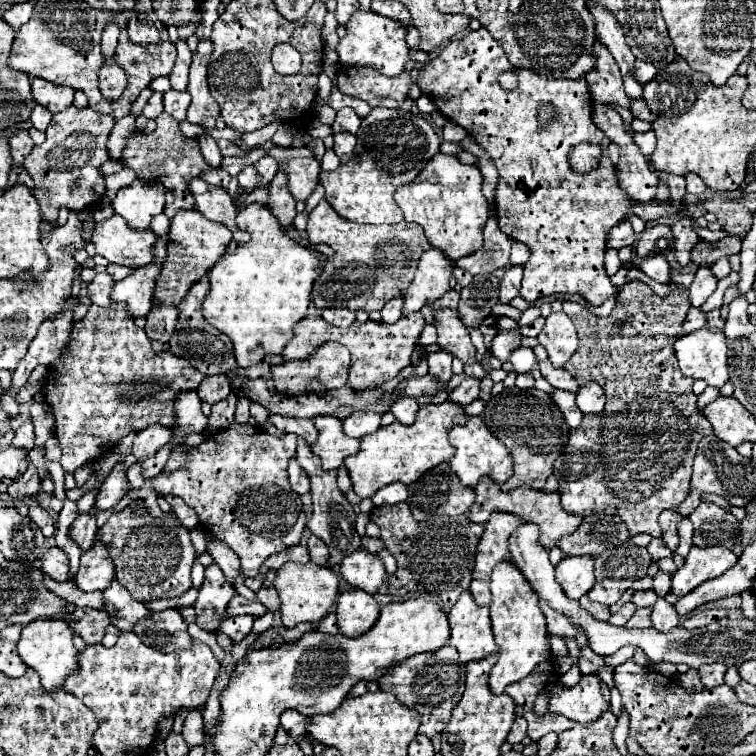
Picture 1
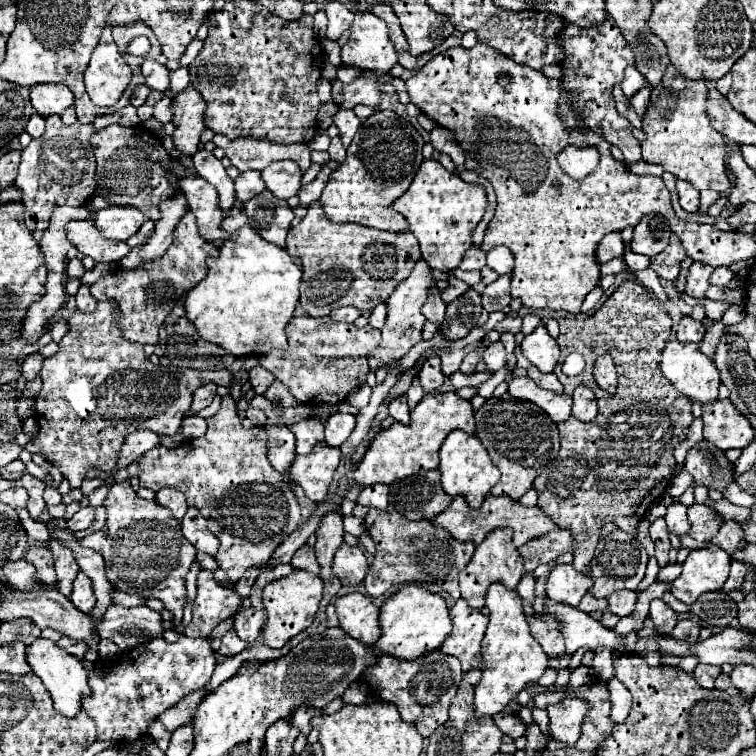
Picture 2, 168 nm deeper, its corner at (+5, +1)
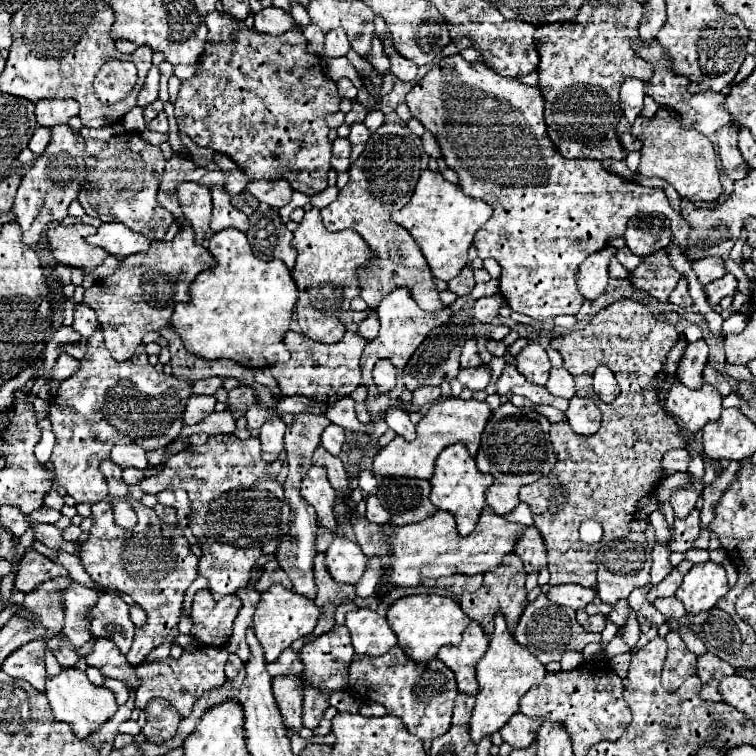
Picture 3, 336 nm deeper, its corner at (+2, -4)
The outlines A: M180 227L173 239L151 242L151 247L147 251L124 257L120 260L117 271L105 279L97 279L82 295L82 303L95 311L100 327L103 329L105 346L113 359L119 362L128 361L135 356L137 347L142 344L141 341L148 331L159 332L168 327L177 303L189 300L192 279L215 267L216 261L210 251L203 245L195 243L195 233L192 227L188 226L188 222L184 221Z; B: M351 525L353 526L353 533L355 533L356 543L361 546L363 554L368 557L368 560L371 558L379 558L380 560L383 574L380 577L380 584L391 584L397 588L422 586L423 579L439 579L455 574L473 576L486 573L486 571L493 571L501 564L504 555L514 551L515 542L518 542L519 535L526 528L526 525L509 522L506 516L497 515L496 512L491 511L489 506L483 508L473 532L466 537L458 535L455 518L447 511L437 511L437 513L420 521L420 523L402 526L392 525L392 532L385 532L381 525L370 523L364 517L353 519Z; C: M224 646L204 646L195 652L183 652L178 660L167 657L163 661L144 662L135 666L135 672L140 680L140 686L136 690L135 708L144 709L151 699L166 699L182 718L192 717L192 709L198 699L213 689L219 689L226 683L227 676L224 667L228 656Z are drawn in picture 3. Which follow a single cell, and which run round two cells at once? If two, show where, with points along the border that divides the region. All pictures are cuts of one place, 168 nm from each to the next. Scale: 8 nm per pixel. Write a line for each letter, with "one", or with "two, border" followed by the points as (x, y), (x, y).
A: one
B: one
C: one

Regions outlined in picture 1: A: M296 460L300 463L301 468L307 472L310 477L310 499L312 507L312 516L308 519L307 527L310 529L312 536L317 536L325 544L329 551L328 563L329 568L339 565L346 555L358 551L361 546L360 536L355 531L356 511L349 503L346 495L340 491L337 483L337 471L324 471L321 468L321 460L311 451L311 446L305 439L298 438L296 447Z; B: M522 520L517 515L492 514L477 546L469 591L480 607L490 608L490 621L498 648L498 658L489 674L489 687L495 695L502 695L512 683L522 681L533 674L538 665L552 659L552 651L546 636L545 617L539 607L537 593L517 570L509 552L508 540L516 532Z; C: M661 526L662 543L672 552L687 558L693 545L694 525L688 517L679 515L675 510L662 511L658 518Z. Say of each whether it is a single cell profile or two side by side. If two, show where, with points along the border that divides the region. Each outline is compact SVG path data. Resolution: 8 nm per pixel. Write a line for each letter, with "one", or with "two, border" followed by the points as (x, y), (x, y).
A: one
B: two, border (511, 560), (503, 560), (492, 569), (489, 579), (490, 607)
C: two, border (683, 517), (676, 524), (678, 545), (675, 551)

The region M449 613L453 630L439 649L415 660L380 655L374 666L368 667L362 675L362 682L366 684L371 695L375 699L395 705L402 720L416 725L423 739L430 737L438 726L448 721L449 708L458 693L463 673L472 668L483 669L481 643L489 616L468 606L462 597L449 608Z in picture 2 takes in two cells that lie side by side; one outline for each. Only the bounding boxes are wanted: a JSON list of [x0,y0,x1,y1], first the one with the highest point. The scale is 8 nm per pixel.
[[439,597,489,673],[362,649,463,739]]

